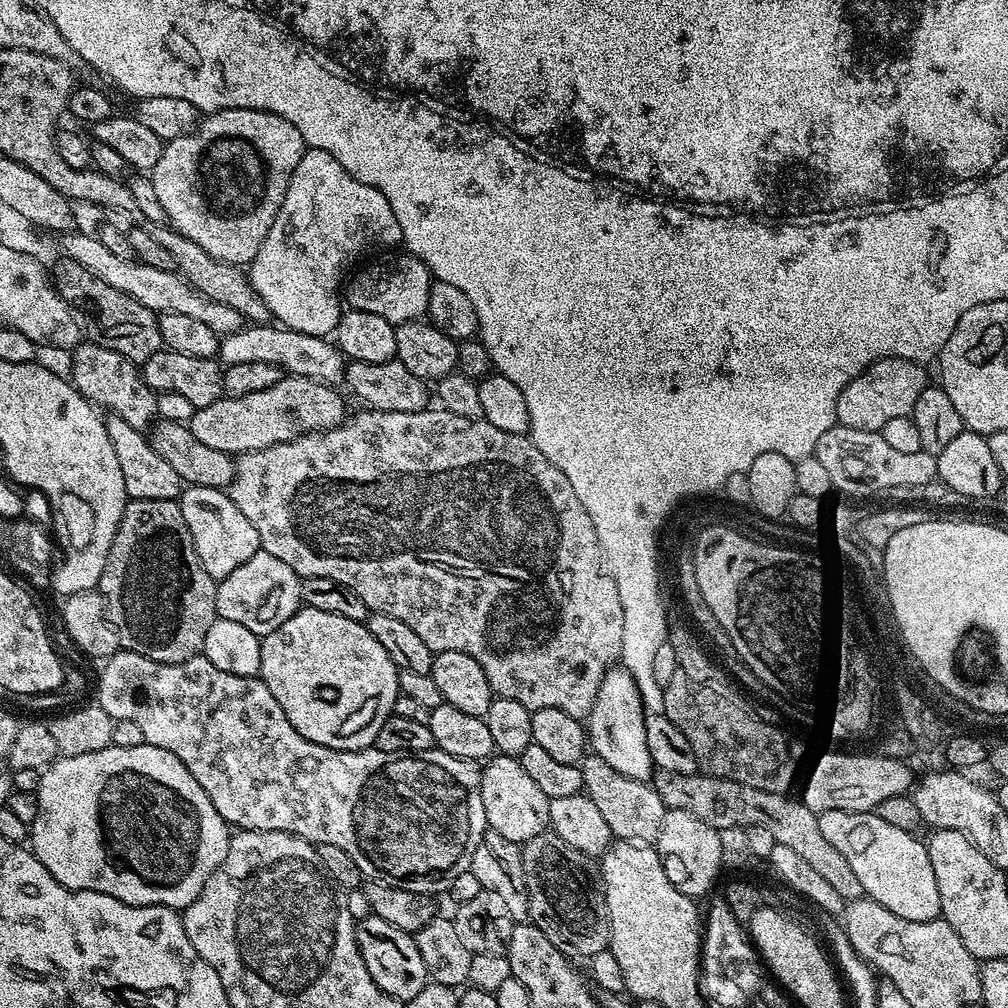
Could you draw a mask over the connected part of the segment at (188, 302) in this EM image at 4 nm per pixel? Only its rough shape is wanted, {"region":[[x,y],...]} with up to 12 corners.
{"region":[[95,235],[59,237],[63,255],[150,311],[187,314],[223,338],[243,314],[180,272],[117,258]]}

